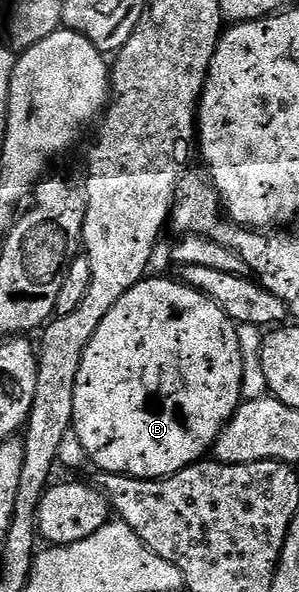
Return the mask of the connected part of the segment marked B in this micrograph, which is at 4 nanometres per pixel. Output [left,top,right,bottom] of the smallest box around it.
[71,277,243,479]

